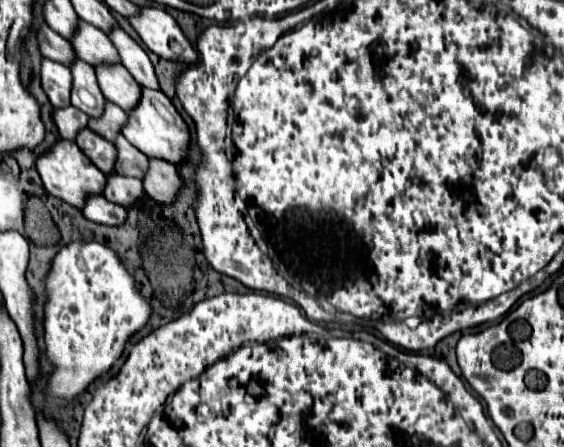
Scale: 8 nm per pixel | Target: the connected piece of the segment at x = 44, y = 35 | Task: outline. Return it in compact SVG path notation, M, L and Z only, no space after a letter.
M41 25L37 31L37 41L39 41L39 51L43 57L59 61L63 65L71 63L71 59L75 57L71 45L67 39L63 39L59 33L55 33L53 29L49 29L47 25Z

